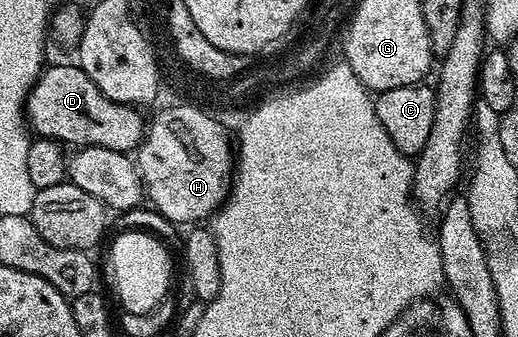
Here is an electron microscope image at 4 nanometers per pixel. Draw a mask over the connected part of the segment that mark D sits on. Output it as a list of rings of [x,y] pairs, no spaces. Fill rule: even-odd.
[[[76,64],[70,66],[46,65],[31,88],[25,102],[25,117],[32,133],[39,138],[52,138],[70,147],[102,146],[112,150],[136,151],[145,137],[146,119],[141,119],[142,111],[135,106],[124,106],[112,102]]]

